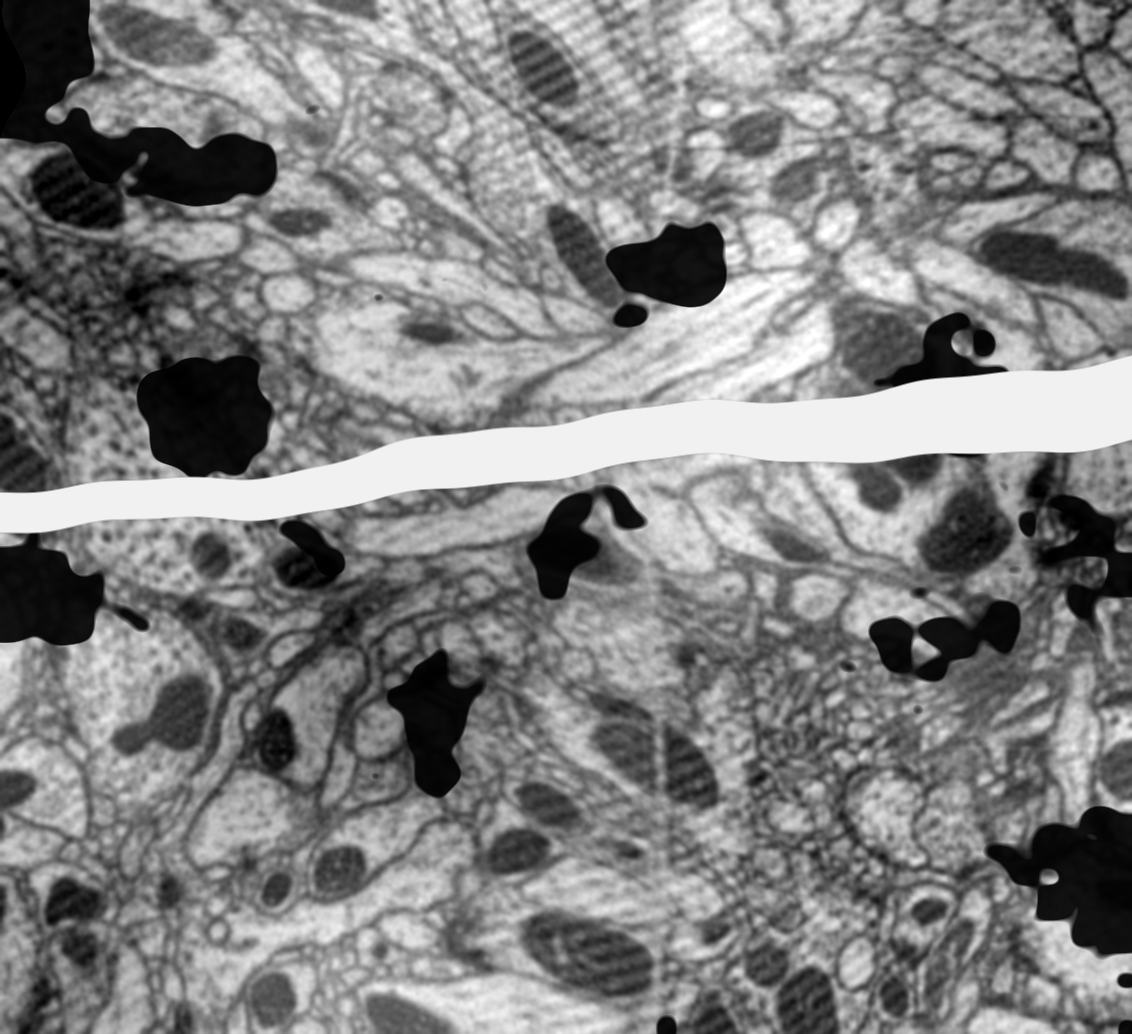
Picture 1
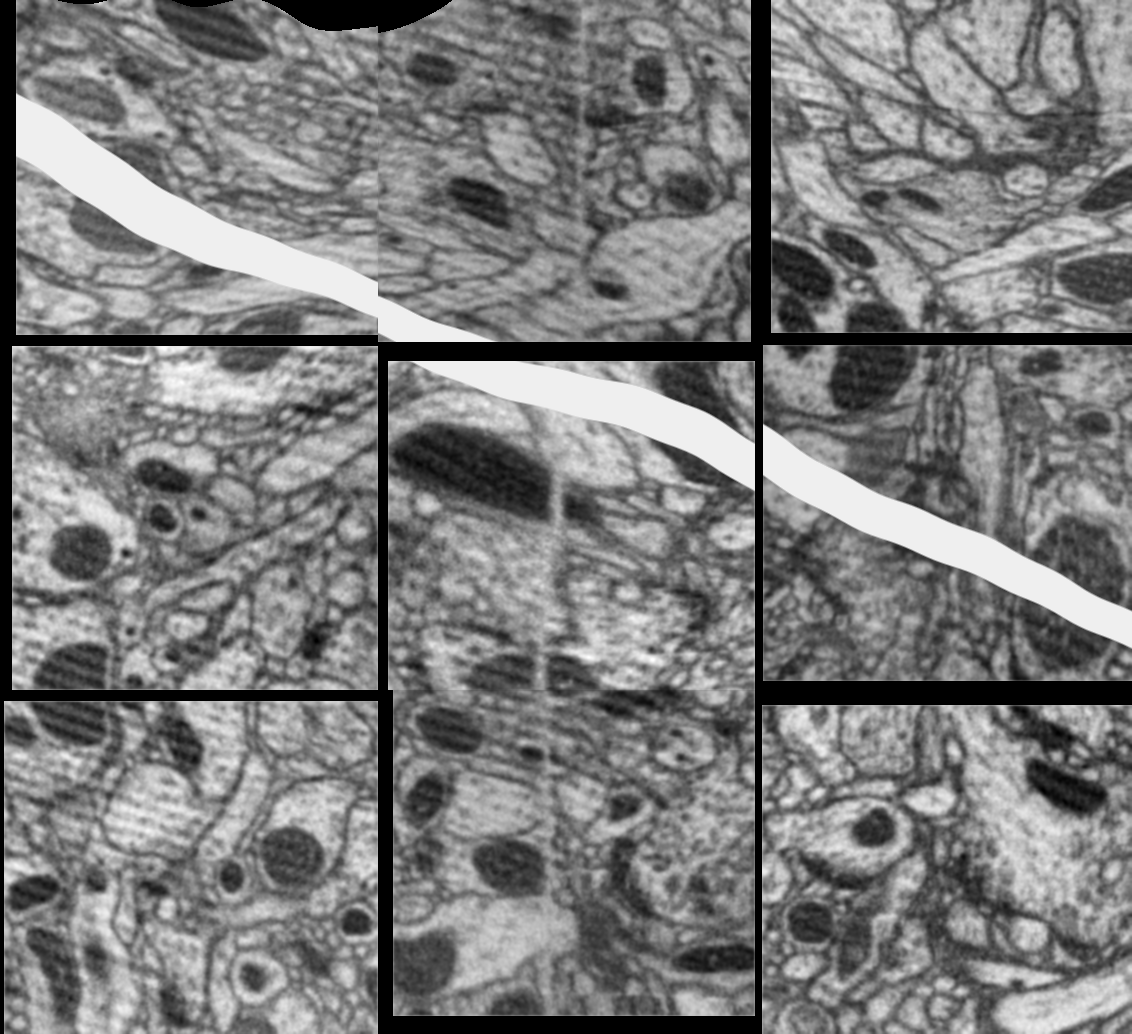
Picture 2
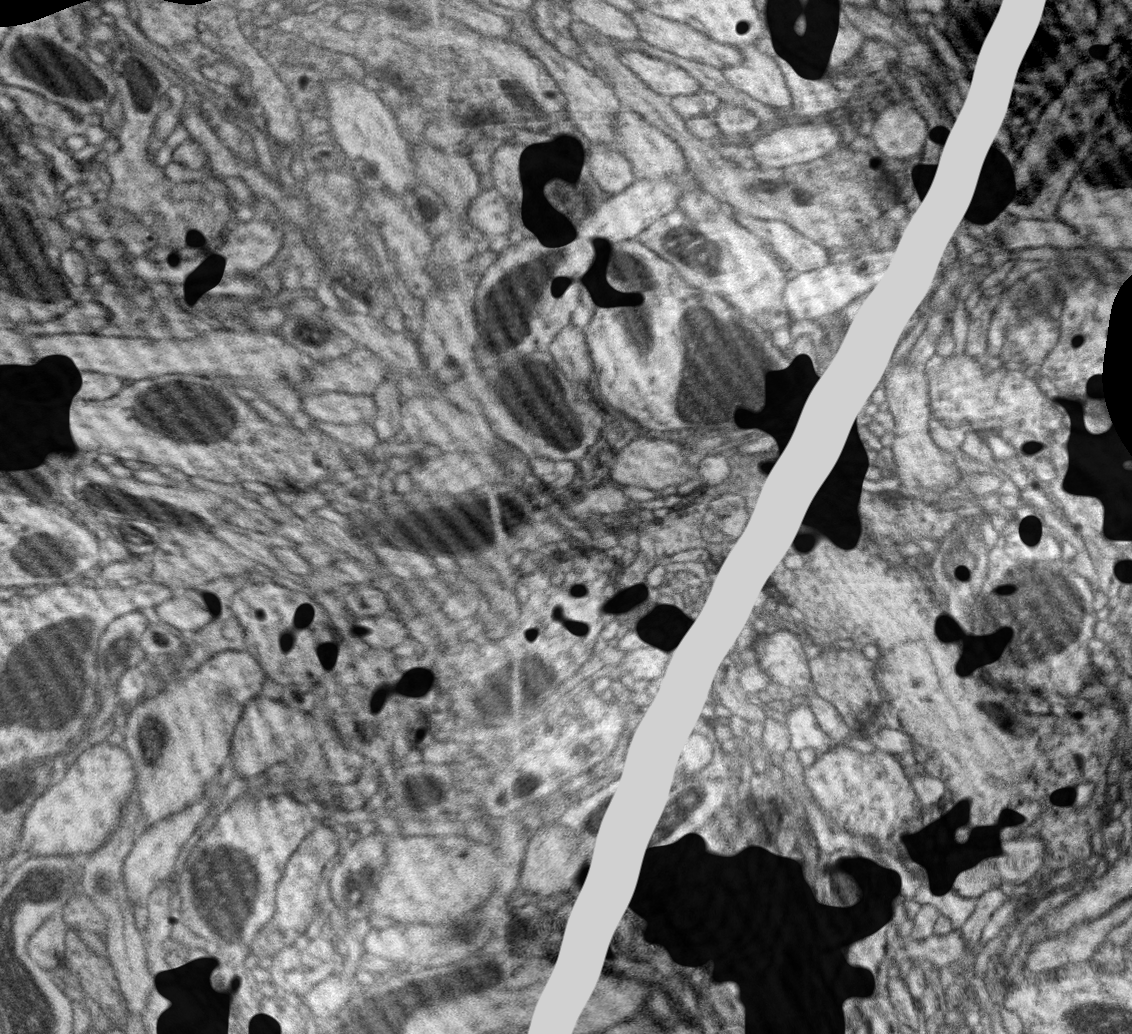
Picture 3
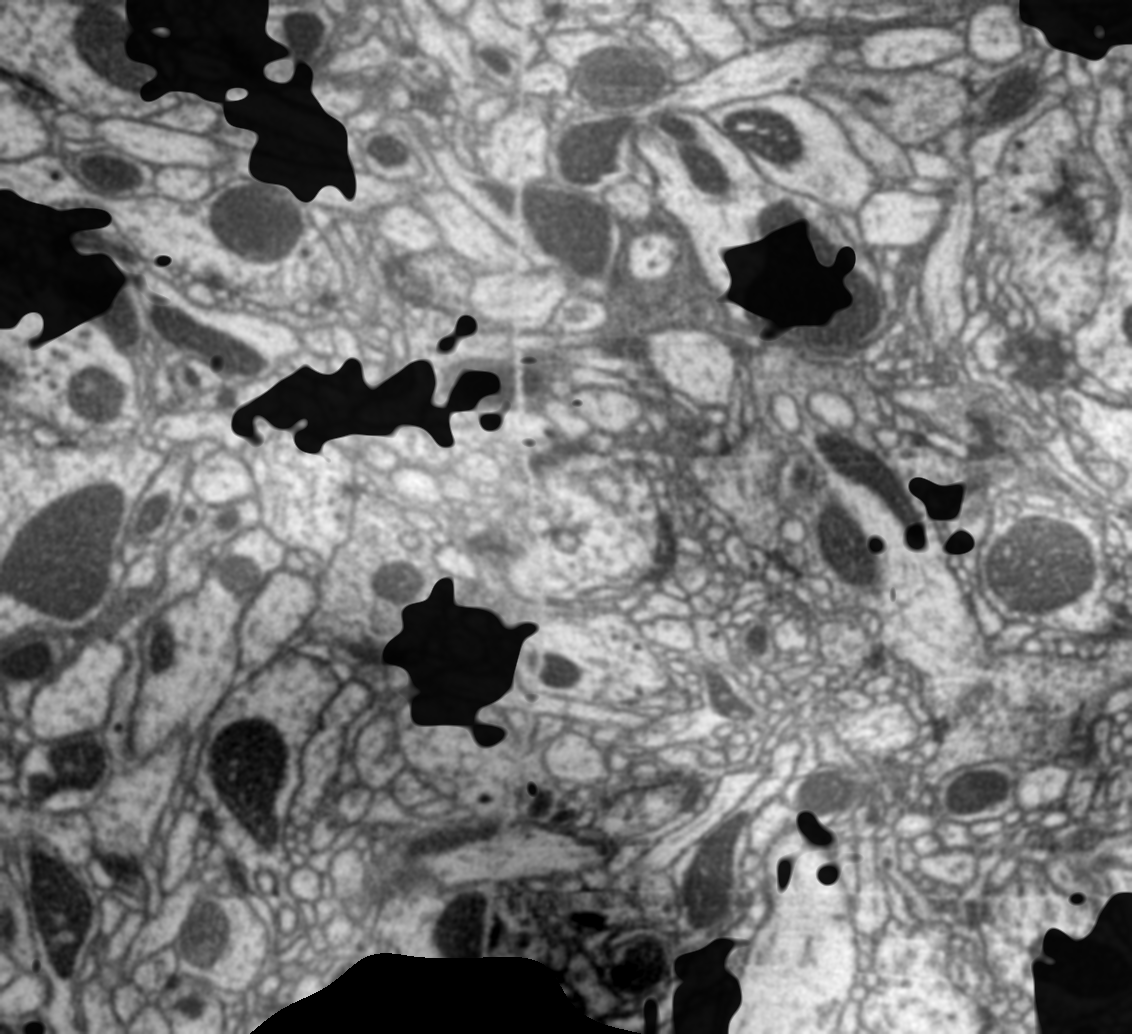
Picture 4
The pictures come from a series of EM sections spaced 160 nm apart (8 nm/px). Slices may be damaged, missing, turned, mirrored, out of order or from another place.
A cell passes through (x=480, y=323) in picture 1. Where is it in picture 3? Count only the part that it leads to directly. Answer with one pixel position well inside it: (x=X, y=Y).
(x=335, y=409)

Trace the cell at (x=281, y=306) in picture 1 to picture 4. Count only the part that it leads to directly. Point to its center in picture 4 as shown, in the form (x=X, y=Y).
(x=190, y=185)

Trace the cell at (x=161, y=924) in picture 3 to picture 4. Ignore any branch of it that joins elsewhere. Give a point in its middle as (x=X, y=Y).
(x=179, y=850)

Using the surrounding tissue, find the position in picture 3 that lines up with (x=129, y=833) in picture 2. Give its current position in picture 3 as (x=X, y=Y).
(x=60, y=833)

